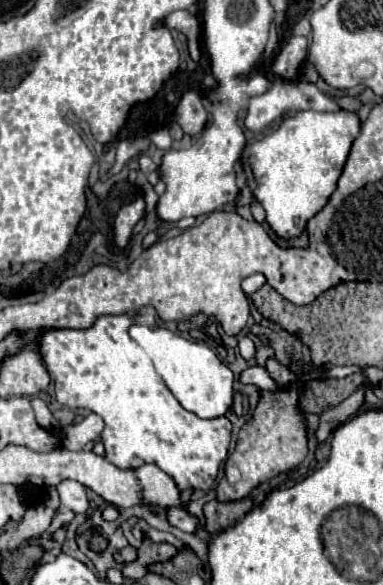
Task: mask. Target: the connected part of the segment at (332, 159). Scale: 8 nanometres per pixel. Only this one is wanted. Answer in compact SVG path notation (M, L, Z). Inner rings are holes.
M308 110L284 118L274 134L244 148L242 164L248 186L254 192L254 198L264 206L266 222L278 236L298 236L306 228L306 222L320 212L336 188L352 140L358 132L360 118L352 110Z

